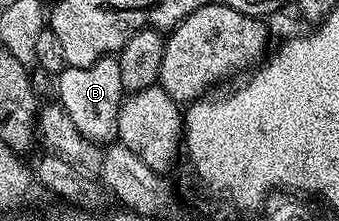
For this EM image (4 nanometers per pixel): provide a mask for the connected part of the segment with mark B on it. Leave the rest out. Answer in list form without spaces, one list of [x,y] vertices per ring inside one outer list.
[[[118,56],[99,57],[97,63],[84,69],[63,67],[59,73],[58,104],[63,106],[63,112],[69,115],[69,119],[73,119],[73,125],[81,136],[100,147],[114,142],[119,136],[117,119],[124,96]]]

